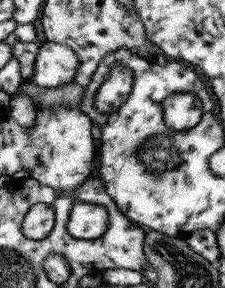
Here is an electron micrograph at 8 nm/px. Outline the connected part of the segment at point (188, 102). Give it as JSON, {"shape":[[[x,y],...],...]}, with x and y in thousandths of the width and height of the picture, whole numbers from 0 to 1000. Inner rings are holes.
{"shape":[[[773,323],[724,354],[724,389],[769,451],[844,451],[902,406],[902,358],[853,323]]]}

